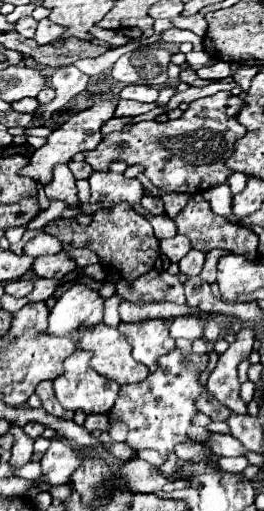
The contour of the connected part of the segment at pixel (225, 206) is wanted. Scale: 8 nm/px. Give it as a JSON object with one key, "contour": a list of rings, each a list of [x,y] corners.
{"contour":[[[217,185],[217,187],[211,187],[203,193],[203,197],[209,201],[213,213],[223,216],[232,223],[240,225],[240,219],[233,215],[231,211],[231,201],[233,201],[233,195],[229,191],[229,185]]]}

